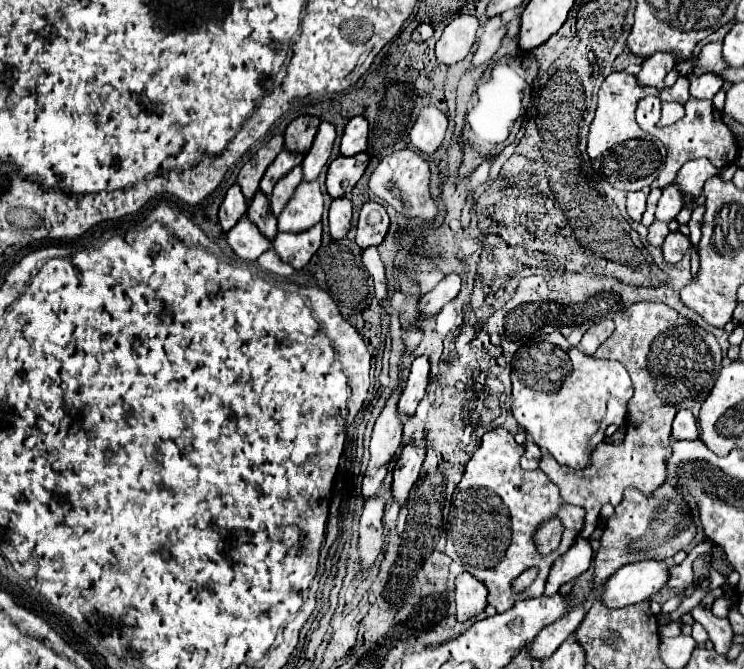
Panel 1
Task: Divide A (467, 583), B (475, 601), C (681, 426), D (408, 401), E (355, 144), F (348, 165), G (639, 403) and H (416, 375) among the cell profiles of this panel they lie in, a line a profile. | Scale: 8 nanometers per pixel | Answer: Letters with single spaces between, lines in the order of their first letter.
A B
C
D H
E
F
G

